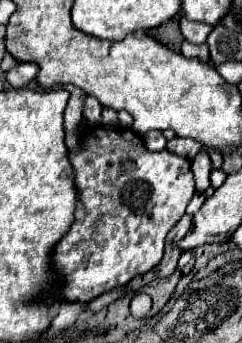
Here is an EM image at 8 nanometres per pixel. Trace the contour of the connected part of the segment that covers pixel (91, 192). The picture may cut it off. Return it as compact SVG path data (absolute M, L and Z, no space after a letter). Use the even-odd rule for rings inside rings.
M98 124L90 126L80 136L80 142L82 150L72 152L70 156L78 186L76 220L54 250L54 270L66 280L66 288L62 288L66 302L94 300L112 288L128 284L136 274L152 270L162 258L166 234L184 216L184 210L196 192L188 158L180 158L168 150L150 152L144 146L144 140L132 130L106 130Z

